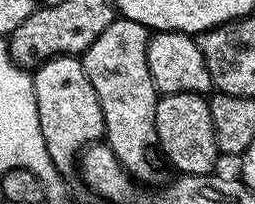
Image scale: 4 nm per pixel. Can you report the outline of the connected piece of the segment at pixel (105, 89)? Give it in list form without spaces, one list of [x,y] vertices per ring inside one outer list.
[[[116,16],[113,23],[109,23],[109,27],[105,27],[105,31],[101,31],[101,35],[97,35],[97,39],[93,39],[91,46],[87,48],[86,53],[82,54],[81,60],[85,67],[85,75],[89,75],[89,83],[93,83],[93,91],[97,91],[97,99],[101,103],[101,111],[103,112],[103,132],[105,134],[105,144],[113,151],[113,155],[117,155],[117,159],[123,166],[127,168],[127,174],[136,182],[151,185],[159,177],[159,168],[164,168],[165,161],[159,151],[159,140],[157,139],[157,123],[155,122],[155,112],[157,111],[157,103],[161,96],[158,89],[153,83],[153,75],[149,75],[149,59],[147,58],[147,48],[153,36],[152,30],[146,29],[141,23],[137,23],[128,17]]]

